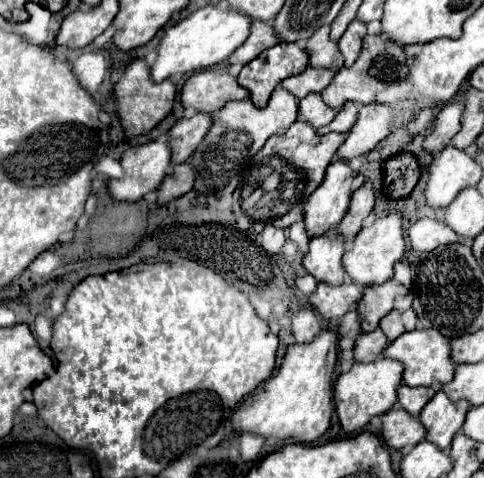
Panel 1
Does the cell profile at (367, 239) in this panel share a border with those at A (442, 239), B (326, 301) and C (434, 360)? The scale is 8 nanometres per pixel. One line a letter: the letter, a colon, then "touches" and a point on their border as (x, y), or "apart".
A: touches (408, 241)
B: touches (355, 282)
C: apart

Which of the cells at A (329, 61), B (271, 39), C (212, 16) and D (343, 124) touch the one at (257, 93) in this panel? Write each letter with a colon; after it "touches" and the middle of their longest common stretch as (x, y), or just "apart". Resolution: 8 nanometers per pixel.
A: touches (308, 56)
B: touches (262, 51)
C: apart
D: apart

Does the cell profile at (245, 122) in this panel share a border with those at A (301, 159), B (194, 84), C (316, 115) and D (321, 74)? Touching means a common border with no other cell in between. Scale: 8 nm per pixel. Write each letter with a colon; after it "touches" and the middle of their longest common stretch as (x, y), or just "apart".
A: touches (281, 133)
B: touches (228, 102)
C: touches (298, 108)
D: touches (289, 91)

